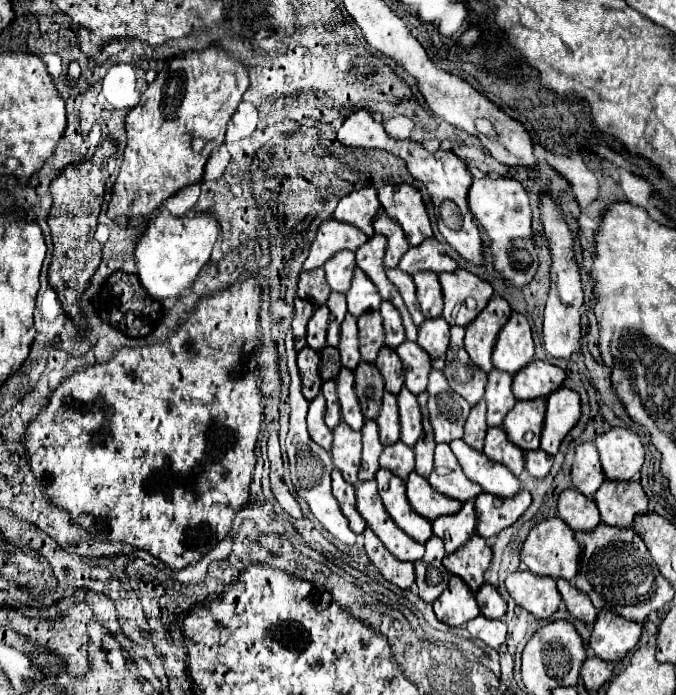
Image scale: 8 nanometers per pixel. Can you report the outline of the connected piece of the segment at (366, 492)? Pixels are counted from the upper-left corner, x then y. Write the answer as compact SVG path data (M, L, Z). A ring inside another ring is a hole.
M374 480L356 484L356 498L358 498L358 512L366 520L366 524L374 530L380 542L398 558L398 560L420 560L424 556L424 544L412 540L402 528L394 524L388 516L386 508L382 506L378 486Z

